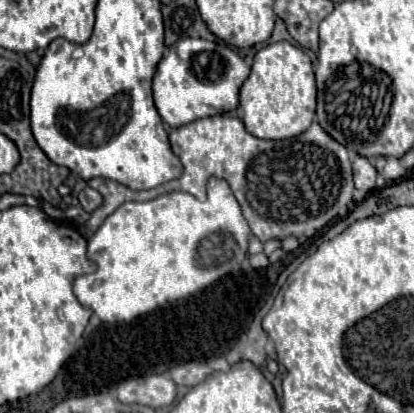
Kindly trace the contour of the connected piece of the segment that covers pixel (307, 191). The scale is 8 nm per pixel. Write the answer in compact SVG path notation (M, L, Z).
M216 115L170 131L170 145L184 165L180 179L162 183L148 191L132 191L104 177L88 181L88 187L94 187L102 193L104 203L78 229L82 237L90 239L100 223L126 201L148 201L170 191L186 191L196 199L206 199L206 183L210 177L226 179L236 201L240 203L252 235L262 243L270 239L282 241L290 235L296 239L314 237L328 223L344 219L350 213L354 193L350 153L346 147L326 135L316 121L304 131L304 135L296 139L264 141L250 135L238 117Z

